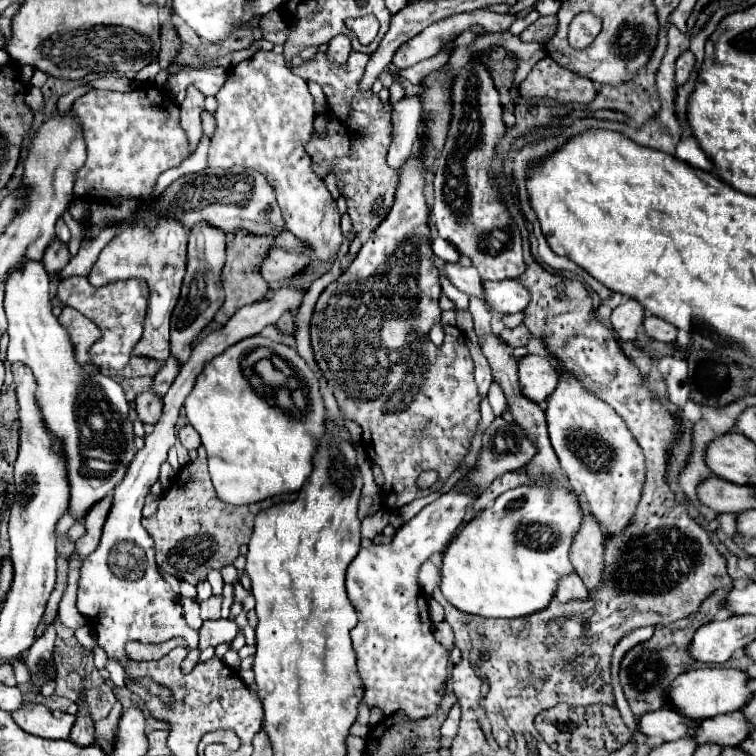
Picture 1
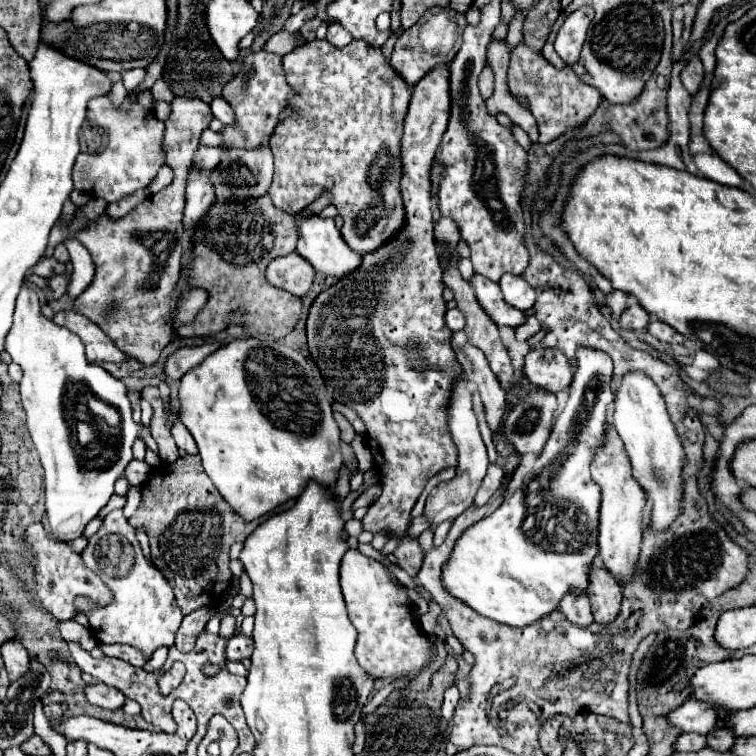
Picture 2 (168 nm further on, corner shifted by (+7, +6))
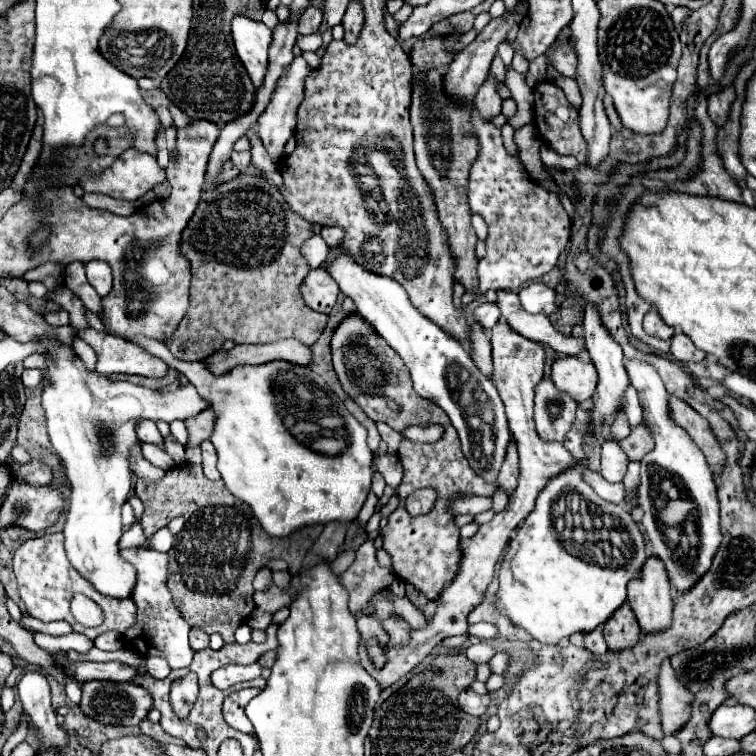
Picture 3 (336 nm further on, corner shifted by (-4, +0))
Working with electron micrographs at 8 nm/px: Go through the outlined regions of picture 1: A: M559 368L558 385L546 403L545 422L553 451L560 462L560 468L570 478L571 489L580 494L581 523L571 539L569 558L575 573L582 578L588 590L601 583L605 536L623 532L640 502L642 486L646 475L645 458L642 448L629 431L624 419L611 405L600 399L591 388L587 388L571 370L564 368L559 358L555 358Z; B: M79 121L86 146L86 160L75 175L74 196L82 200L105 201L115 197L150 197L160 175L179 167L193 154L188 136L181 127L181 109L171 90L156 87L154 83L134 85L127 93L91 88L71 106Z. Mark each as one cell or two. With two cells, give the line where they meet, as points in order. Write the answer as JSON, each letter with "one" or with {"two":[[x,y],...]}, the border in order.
{"A":{"two":[[580,499],[586,504],[589,513],[602,528],[605,535]]},"B":"one"}

